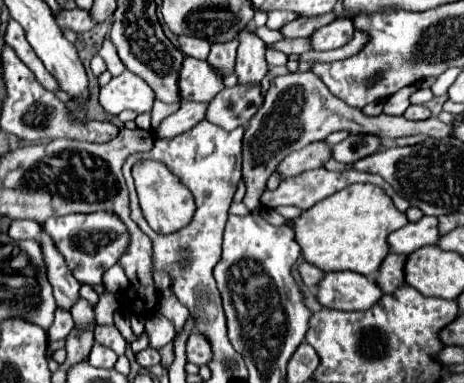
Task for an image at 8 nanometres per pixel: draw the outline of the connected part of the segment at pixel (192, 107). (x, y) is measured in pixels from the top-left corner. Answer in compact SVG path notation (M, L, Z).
M183 102L175 114L171 114L169 118L165 118L161 122L161 126L155 130L155 138L159 138L159 136L171 138L171 136L177 136L177 134L189 130L191 126L195 126L197 122L201 122L205 118L207 106L209 106L207 102Z

